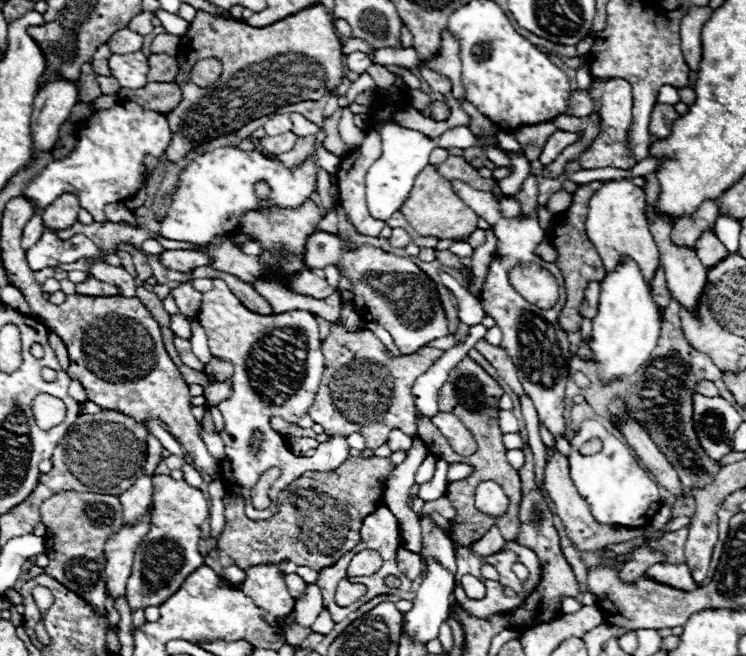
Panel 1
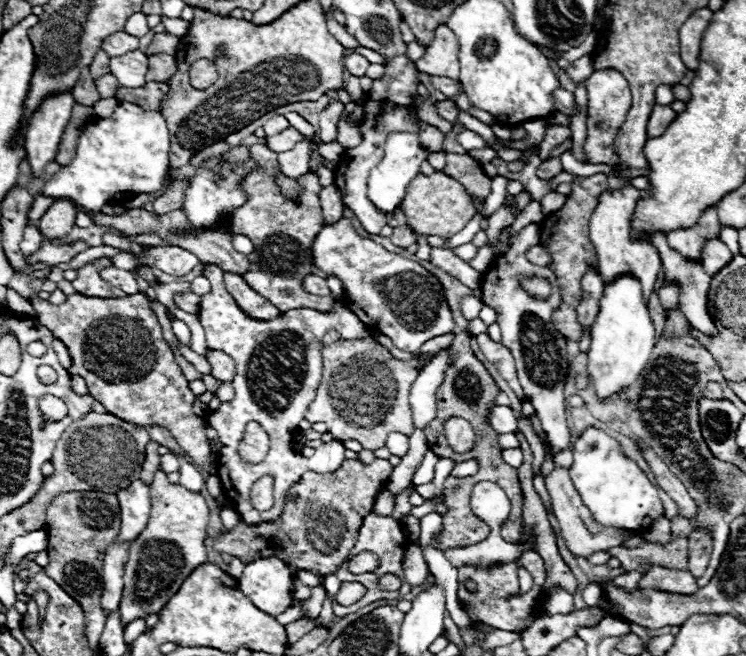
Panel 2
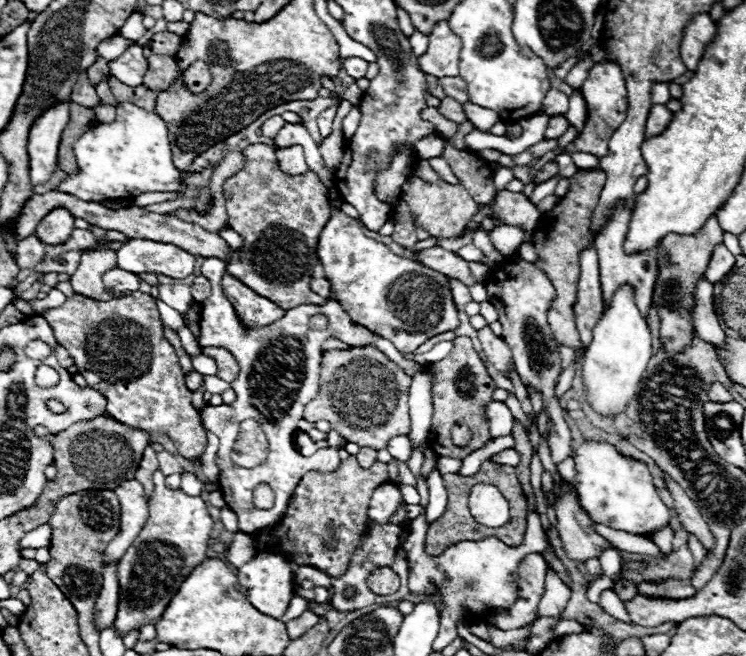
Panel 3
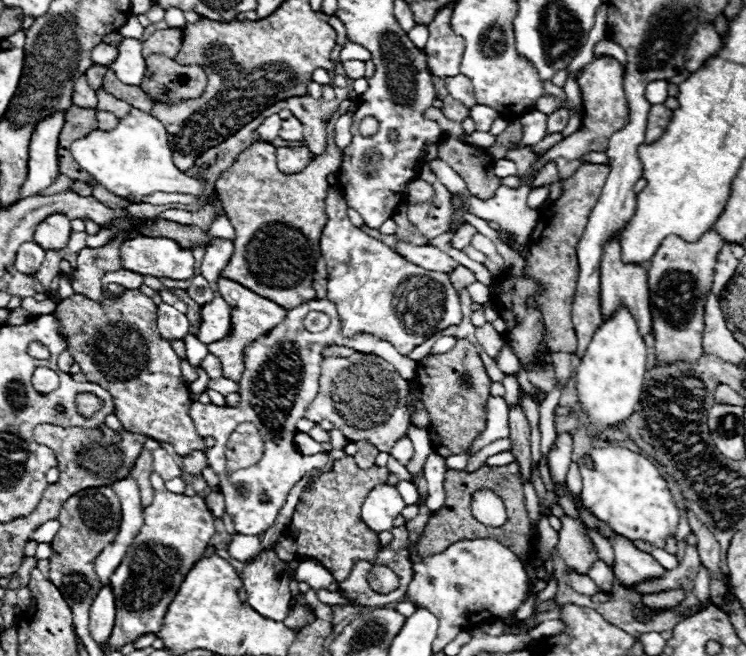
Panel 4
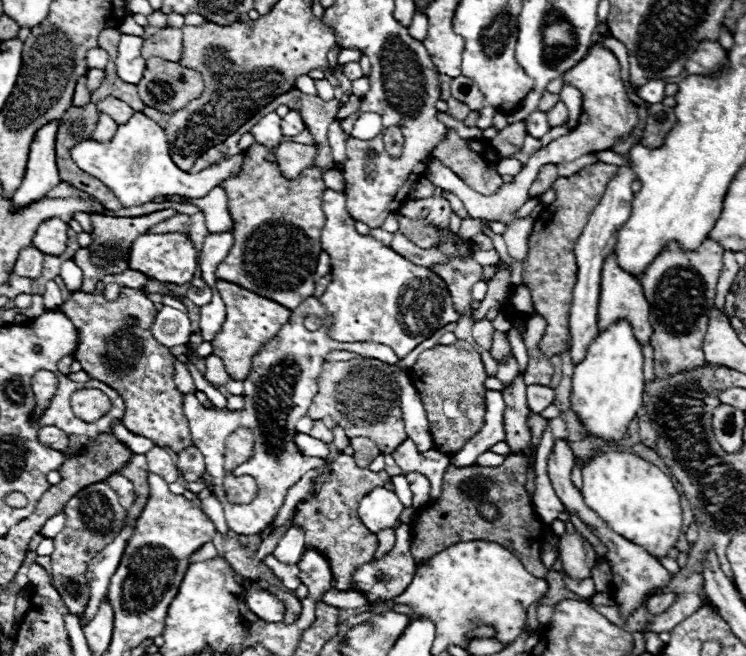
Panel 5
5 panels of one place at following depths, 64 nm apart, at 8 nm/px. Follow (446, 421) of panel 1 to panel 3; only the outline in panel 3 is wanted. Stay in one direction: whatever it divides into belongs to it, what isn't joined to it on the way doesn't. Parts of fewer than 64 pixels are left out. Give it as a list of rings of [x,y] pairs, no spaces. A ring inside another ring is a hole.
[[[456,422],[452,426],[452,440],[456,446],[466,446],[470,442],[470,436],[472,436],[472,432],[464,422]]]

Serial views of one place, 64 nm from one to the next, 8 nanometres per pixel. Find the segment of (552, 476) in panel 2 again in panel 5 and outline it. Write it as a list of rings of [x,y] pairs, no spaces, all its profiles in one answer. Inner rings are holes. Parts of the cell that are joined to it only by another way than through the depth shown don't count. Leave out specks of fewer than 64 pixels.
[[[566,522],[566,534],[560,536],[560,560],[562,568],[572,578],[590,578],[590,570],[596,564],[596,552],[588,540]]]

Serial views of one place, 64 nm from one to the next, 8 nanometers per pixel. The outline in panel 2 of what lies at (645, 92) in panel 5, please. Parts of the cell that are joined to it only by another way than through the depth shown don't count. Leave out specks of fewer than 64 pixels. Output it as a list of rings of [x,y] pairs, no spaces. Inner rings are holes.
[[[658,86],[656,104],[672,104],[676,98],[672,94],[672,86]]]

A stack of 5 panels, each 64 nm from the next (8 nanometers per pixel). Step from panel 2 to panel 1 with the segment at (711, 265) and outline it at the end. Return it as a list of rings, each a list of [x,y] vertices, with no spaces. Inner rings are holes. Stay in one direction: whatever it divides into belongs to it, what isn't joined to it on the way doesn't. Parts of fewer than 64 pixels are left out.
[[[706,232],[698,238],[698,244],[694,246],[696,248],[696,256],[700,258],[700,262],[710,268],[714,266],[716,262],[724,260],[728,256],[728,250],[724,248],[724,244],[714,236],[714,232]]]

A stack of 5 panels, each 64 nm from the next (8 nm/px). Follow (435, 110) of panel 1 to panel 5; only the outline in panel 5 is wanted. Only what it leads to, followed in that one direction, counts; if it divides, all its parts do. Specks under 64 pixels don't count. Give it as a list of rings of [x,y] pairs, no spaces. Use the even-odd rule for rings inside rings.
[[[448,98],[448,100],[446,100],[446,104],[448,104],[446,114],[450,114],[450,116],[452,116],[452,118],[456,118],[456,120],[464,120],[464,118],[472,112],[466,104],[462,104],[462,102],[454,100],[454,98]]]

